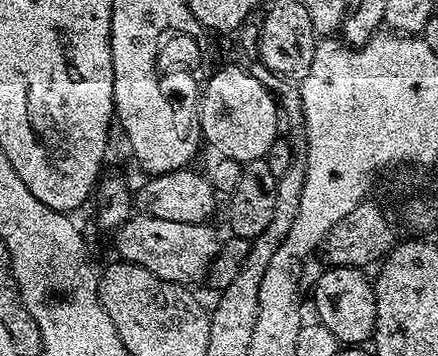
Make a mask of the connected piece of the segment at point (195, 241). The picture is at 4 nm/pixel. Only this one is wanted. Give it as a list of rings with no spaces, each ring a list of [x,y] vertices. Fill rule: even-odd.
[[[134,214],[123,228],[115,229],[116,252],[121,261],[150,270],[158,278],[171,284],[192,286],[195,280],[204,280],[209,275],[212,260],[218,249],[216,232],[211,223],[166,222],[166,218],[154,218]]]

